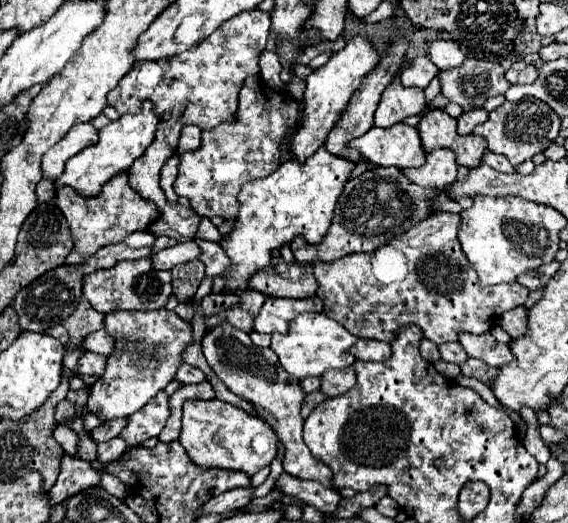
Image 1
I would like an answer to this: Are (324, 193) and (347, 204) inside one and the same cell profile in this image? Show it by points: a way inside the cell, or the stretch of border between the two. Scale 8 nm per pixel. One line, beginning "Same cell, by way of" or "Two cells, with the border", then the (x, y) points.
Two cells, with the border (291, 245), (298, 237), (312, 245), (320, 244), (324, 240), (334, 216), (337, 200), (341, 196), (345, 184), (348, 182)

